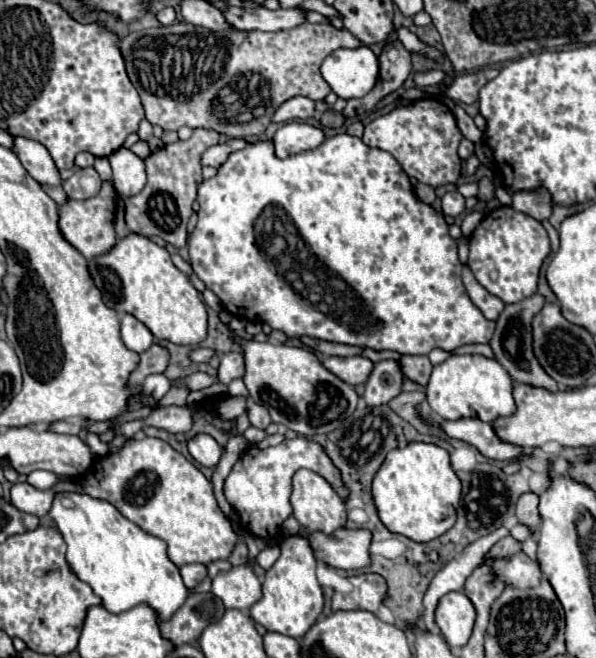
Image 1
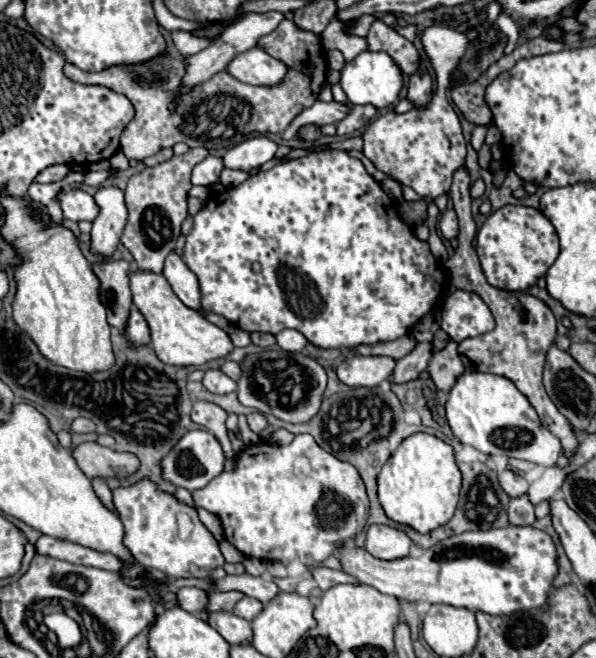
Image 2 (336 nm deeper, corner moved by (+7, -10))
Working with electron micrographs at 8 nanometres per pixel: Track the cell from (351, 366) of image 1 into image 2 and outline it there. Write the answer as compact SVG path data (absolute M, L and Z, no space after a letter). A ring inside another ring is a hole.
M350 356L336 368L336 374L350 388L372 388L378 386L382 380L390 378L394 366L396 360L392 360L390 356Z

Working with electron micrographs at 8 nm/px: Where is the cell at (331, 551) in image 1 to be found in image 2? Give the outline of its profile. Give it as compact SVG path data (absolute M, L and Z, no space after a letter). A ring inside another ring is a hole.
M370 526L366 532L366 550L380 560L404 558L412 548L412 540L406 532L392 526Z

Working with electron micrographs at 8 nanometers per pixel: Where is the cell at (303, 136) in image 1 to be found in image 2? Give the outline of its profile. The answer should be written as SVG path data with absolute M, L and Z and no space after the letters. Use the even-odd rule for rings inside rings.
M266 136L248 138L222 156L224 168L236 168L236 170L258 168L260 164L272 160L276 150L278 150L278 146L272 140L268 140Z

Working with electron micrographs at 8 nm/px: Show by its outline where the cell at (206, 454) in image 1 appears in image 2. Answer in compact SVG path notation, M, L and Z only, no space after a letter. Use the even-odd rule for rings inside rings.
M192 430L192 432L186 432L176 442L176 448L172 448L172 452L168 452L168 456L164 456L160 466L164 472L164 480L168 480L174 486L194 492L198 488L204 488L212 478L216 478L224 470L224 460L226 458L220 448L220 442L216 440L216 436L212 436L212 432Z

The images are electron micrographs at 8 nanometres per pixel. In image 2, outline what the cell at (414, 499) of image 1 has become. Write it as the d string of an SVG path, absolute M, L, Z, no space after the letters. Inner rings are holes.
M418 432L408 436L380 470L378 498L388 518L426 534L444 526L454 516L460 484L462 476L454 460L452 446L432 434Z

